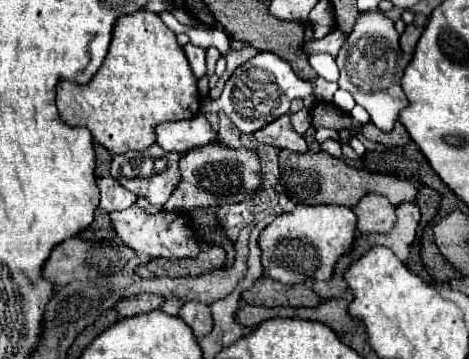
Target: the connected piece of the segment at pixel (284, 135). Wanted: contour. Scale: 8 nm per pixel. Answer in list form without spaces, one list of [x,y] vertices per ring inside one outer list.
[[[284,114],[284,118],[278,118],[276,122],[272,122],[272,126],[264,126],[264,130],[258,130],[254,134],[254,138],[260,144],[272,144],[282,150],[292,150],[292,152],[306,152],[308,150],[304,136],[294,132],[288,114]]]

